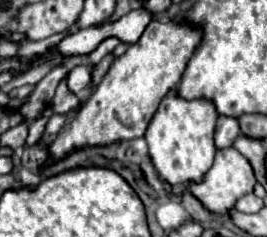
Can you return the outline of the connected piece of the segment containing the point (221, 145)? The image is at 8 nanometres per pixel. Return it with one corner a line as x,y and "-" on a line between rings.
220,116
220,118
218,118
218,124
216,124
216,136
214,136
216,148
218,148
218,150
230,148
238,136
240,136
238,120
236,120
236,118

